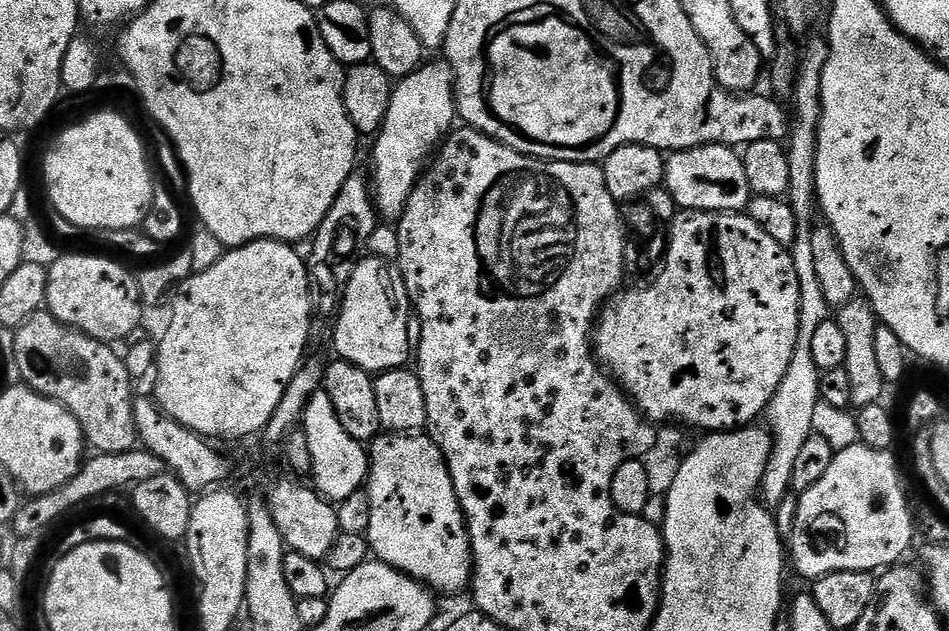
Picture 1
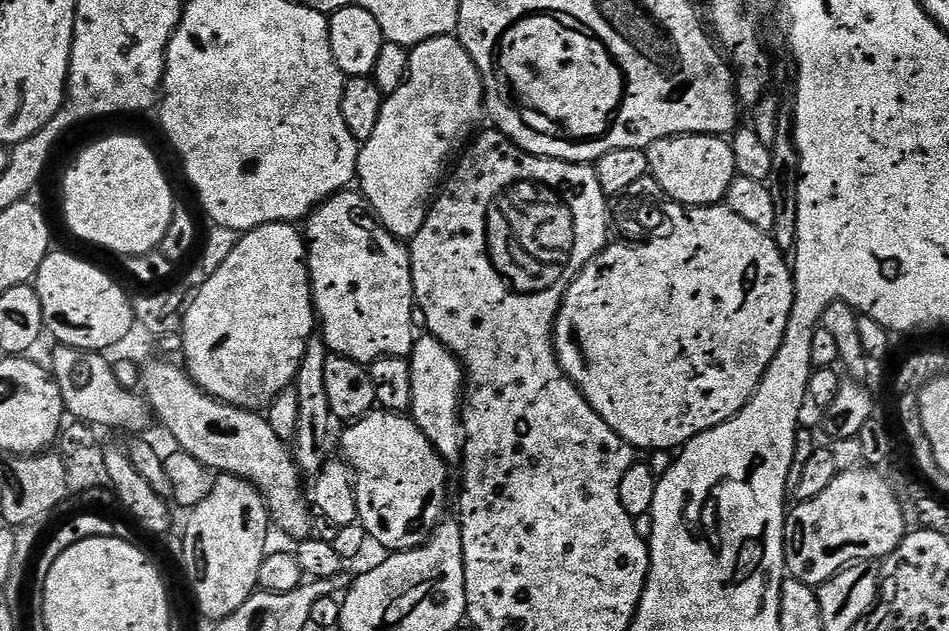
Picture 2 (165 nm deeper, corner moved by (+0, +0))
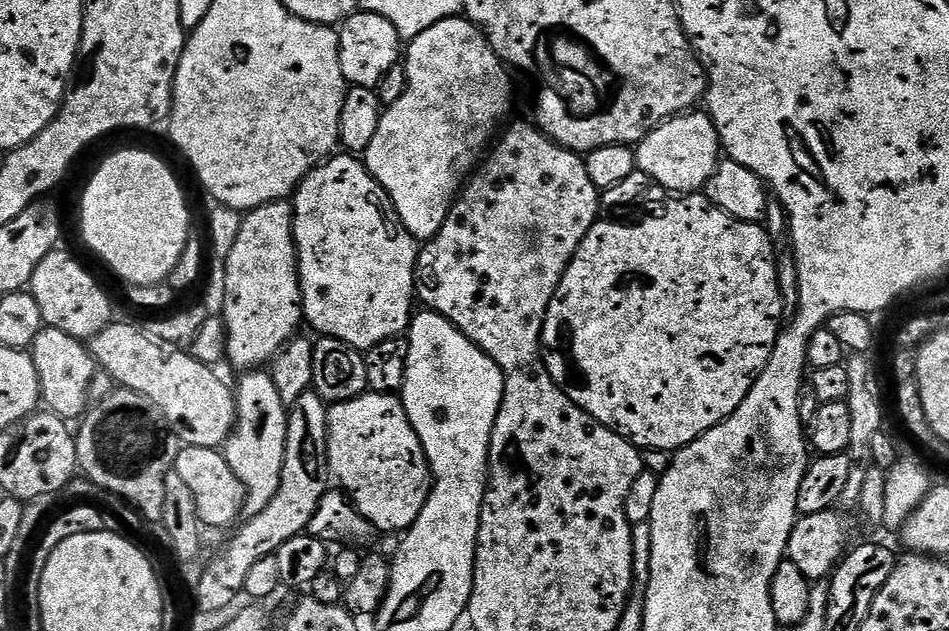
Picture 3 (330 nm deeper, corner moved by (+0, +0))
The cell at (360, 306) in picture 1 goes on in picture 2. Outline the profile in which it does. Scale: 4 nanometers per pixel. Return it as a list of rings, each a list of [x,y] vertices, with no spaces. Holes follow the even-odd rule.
[[[359,190],[337,192],[307,217],[307,224],[308,276],[312,280],[318,328],[329,353],[357,360],[365,366],[381,360],[383,356],[411,357],[414,297],[409,249],[381,226],[364,193]]]

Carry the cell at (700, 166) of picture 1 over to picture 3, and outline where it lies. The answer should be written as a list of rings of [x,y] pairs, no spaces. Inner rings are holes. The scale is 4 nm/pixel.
[[[689,110],[670,120],[659,124],[646,139],[640,141],[634,148],[636,154],[636,167],[644,172],[653,185],[661,184],[669,188],[672,194],[696,194],[708,183],[709,178],[722,159],[720,135],[714,126],[712,117],[704,110]]]

